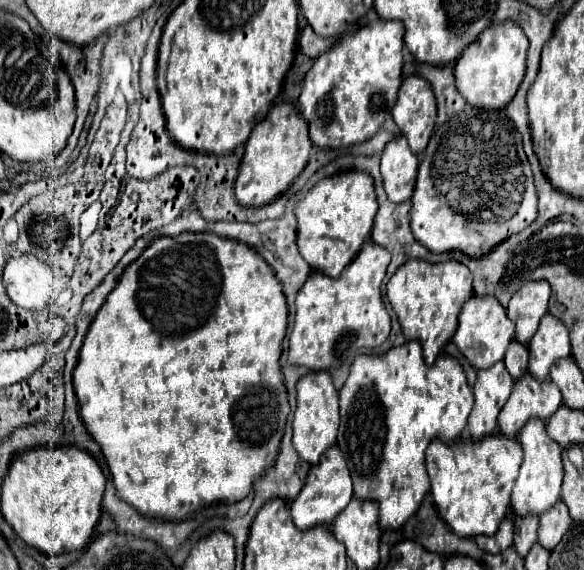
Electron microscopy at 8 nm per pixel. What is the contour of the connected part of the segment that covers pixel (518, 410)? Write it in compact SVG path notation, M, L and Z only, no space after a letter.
M530 373L514 383L508 405L500 411L498 429L508 437L516 437L524 423L532 417L548 421L548 417L562 405L560 389L550 381L538 381Z

